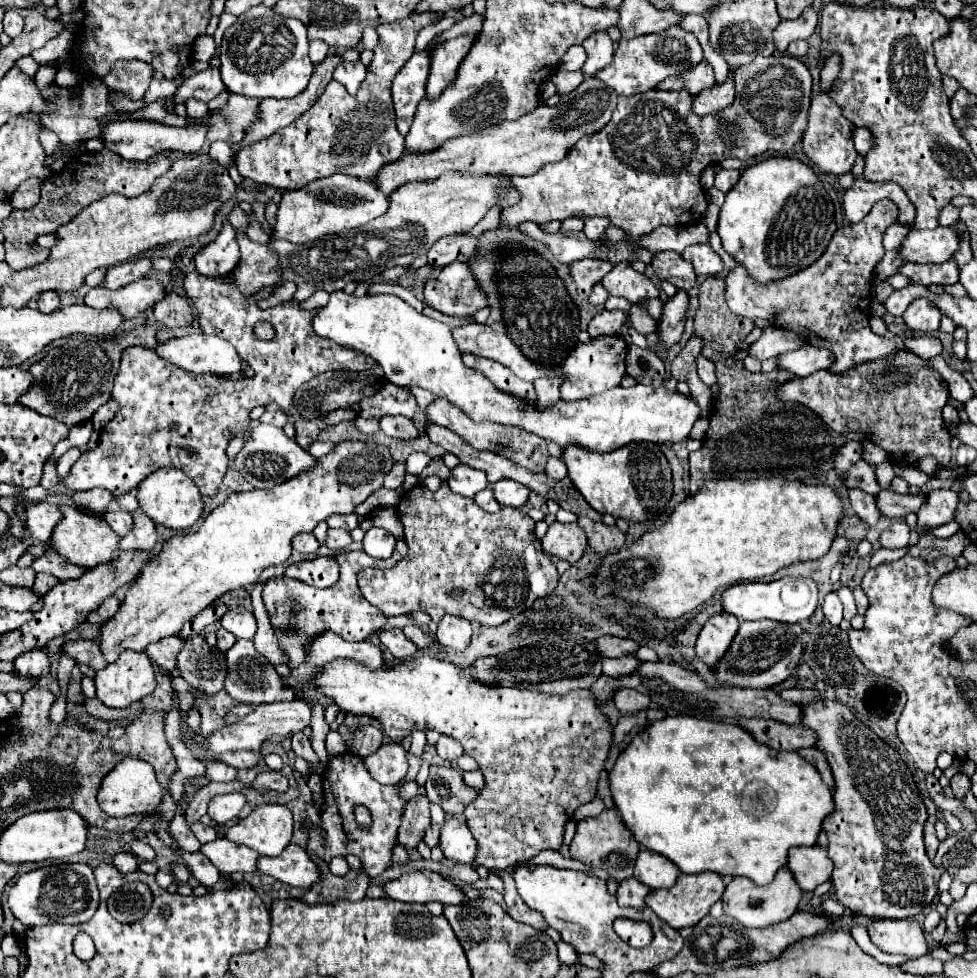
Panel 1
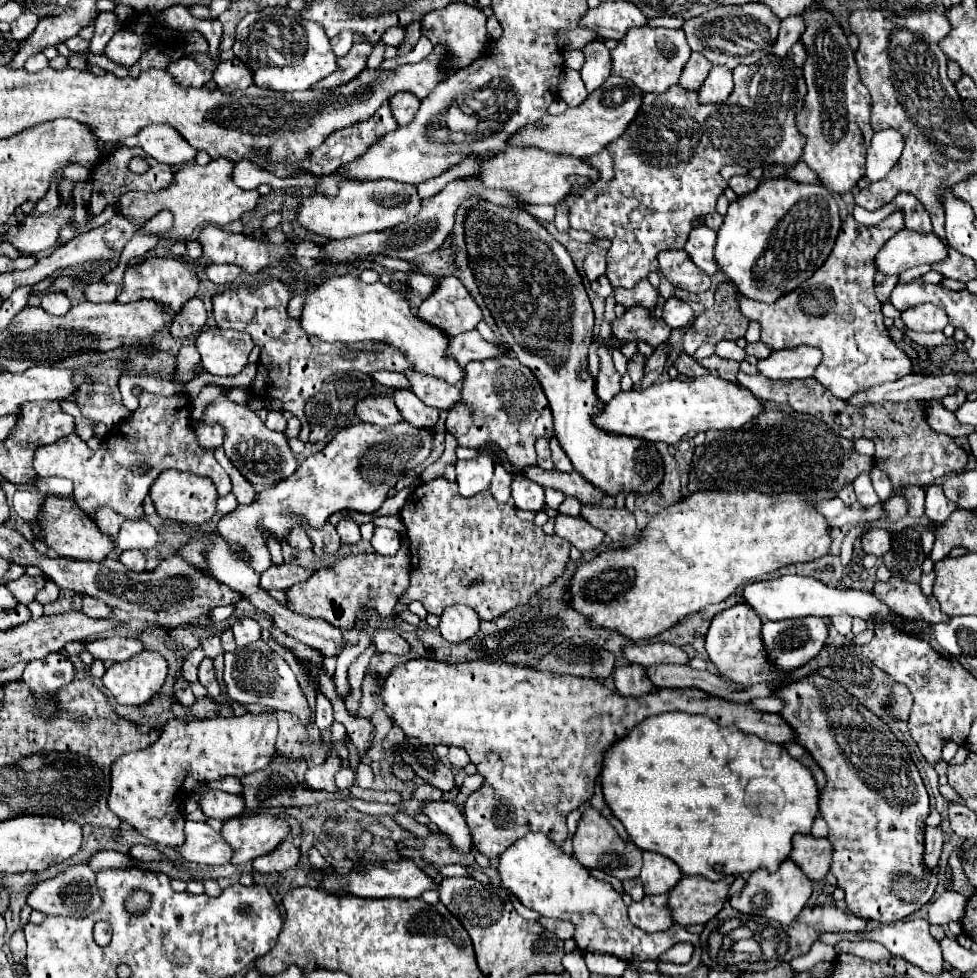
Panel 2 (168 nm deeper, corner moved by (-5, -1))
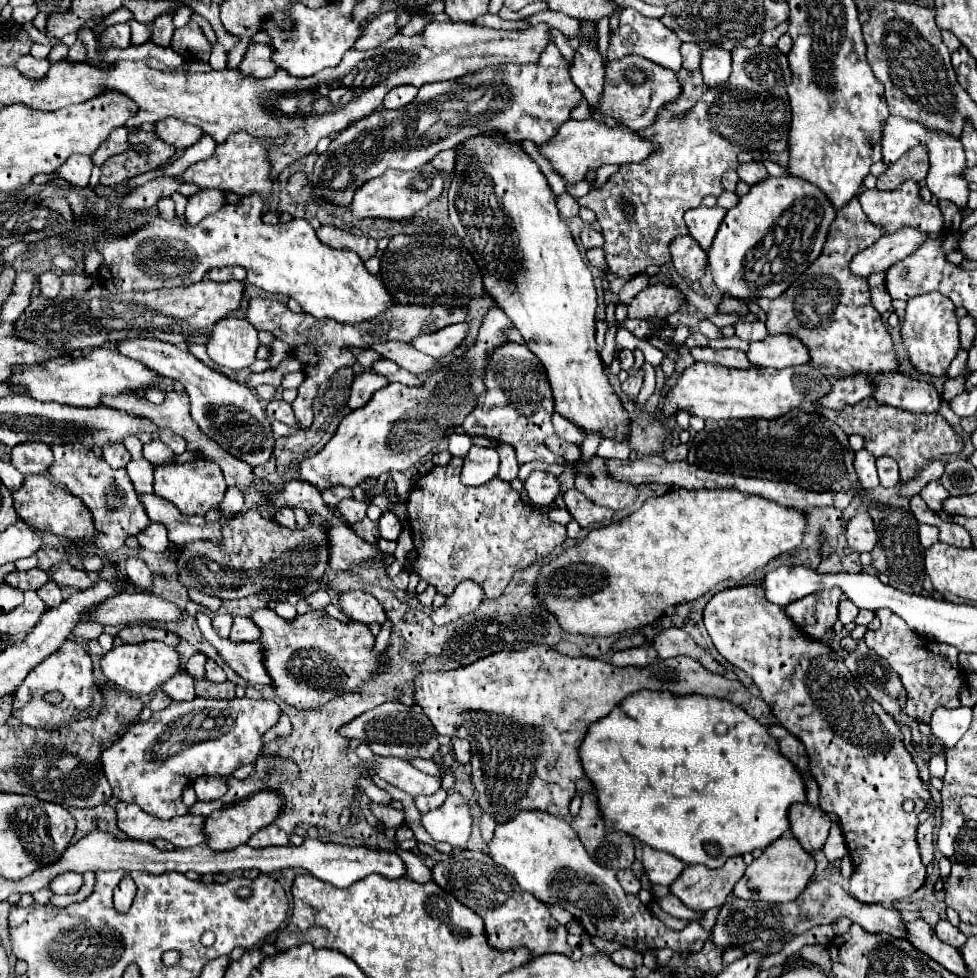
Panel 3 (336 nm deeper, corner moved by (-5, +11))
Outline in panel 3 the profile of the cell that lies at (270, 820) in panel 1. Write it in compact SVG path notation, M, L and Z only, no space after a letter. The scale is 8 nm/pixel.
M261 791L261 793L255 793L253 797L227 805L221 811L213 811L209 817L205 817L205 833L209 837L207 845L215 851L229 851L229 849L235 849L237 845L245 845L251 835L255 835L257 831L261 831L263 827L267 827L275 821L275 817L279 815L279 807L281 807L279 793Z

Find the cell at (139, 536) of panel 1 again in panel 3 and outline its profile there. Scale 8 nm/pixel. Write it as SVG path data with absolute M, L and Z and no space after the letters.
M127 557L125 573L137 589L151 589L151 571L141 557Z

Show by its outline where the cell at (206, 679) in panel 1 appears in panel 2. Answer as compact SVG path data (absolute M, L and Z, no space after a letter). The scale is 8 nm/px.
M203 659L199 665L199 683L209 691L209 695L215 699L219 697L219 683L215 677L215 669L213 669L213 661L211 659Z

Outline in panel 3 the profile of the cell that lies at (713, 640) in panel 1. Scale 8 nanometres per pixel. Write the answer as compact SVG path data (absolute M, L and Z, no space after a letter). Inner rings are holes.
M759 583L719 591L707 603L703 619L715 649L731 665L743 671L747 663L747 673L755 679L755 683L759 681L757 687L765 701L773 705L773 713L779 725L783 725L789 733L803 741L809 755L811 775L819 785L819 805L823 811L831 811L839 817L839 829L845 837L849 857L855 865L849 881L851 895L861 903L879 905L891 905L913 895L927 879L927 867L921 861L917 843L917 815L925 809L931 795L919 777L919 769L913 757L903 745L903 733L893 717L853 679L843 659L833 653L831 647L807 639L791 623L783 609L777 609L777 605L767 601ZM905 799L911 799L915 803L915 809L911 813L905 813L901 809Z

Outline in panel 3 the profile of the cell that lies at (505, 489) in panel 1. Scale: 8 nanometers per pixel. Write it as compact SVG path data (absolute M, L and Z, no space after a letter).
M533 471L525 479L525 491L533 505L549 505L559 495L559 479L551 473Z

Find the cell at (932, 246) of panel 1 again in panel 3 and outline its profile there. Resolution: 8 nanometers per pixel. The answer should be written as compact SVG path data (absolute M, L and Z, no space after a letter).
M915 229L883 233L871 247L855 255L855 263L851 261L851 271L859 277L887 271L891 265L901 261L901 257L909 257L909 253L913 253L921 241L925 241L925 233L917 233Z

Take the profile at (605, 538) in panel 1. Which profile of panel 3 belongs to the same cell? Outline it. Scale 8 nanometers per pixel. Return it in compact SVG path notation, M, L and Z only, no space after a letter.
M593 457L585 463L577 477L575 487L595 505L603 505L611 511L623 511L631 507L637 499L637 489L629 483L613 481L605 471L605 461L601 457Z

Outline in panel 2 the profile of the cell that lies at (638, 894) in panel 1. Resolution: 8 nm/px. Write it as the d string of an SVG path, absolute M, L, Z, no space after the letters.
M647 895L643 901L631 903L629 907L631 923L647 933L667 931L673 925L671 907L667 899L669 899L667 895L657 895L657 897Z

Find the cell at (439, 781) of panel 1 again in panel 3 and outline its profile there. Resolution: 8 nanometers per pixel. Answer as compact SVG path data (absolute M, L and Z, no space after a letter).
M397 701L383 703L377 709L371 709L359 717L355 717L349 725L341 729L341 733L353 741L367 743L375 755L383 757L397 757L397 759L433 759L433 755L439 749L437 743L437 731L433 729L431 721L423 715L419 707L405 707Z

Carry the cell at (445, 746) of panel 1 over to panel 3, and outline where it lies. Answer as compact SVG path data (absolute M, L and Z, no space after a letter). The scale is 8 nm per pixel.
M453 739L453 755L459 763L469 763L471 759L471 747L469 747L469 741L467 739Z

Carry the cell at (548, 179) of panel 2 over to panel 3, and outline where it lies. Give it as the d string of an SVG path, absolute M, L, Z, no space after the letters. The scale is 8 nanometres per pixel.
M569 119L561 129L557 129L557 137L549 141L549 145L539 145L539 153L553 165L555 173L563 177L567 183L579 183L587 177L587 173L607 165L607 163L639 163L651 153L653 145L639 139L635 131L625 129L623 125L611 129L605 123L597 123L591 119L575 121Z

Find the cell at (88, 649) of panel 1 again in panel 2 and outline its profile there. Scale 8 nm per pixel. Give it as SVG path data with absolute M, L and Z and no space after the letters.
M105 637L97 641L87 643L87 651L95 657L101 659L103 663L117 663L125 661L137 653L143 651L143 645L139 639L125 639L125 637Z

